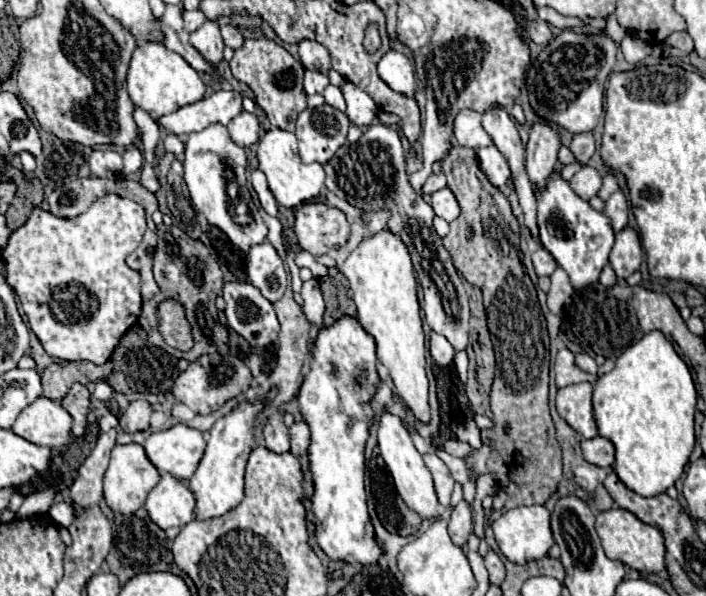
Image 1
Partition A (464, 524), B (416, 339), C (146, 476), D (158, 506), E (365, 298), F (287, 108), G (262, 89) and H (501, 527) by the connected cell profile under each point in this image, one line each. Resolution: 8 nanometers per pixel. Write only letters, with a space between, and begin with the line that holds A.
A
B E
C
D
F G
H

